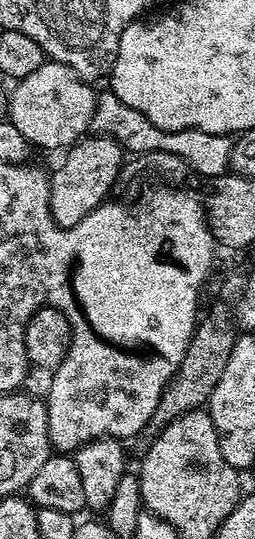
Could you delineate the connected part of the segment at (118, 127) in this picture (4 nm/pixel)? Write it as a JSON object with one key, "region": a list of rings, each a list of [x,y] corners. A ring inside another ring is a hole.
{"region":[[[104,91],[97,96],[92,129],[97,134],[112,137],[129,154],[141,153],[173,153],[177,159],[182,159],[196,173],[201,173],[207,179],[223,177],[230,169],[230,151],[233,138],[226,133],[211,133],[201,129],[183,129],[182,131],[168,131],[156,127],[142,115],[142,111],[134,111],[134,107],[126,107],[118,95],[111,91]]]}

